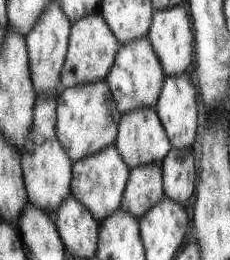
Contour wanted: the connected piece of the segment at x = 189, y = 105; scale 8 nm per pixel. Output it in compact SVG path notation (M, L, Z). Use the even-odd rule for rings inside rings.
M189 72L164 76L155 113L172 148L191 146L197 133L197 97Z

